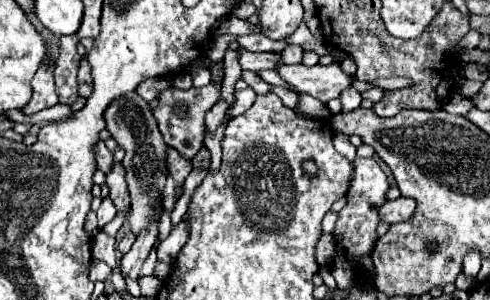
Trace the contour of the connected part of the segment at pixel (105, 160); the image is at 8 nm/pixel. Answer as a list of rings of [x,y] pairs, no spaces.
[[[98,142],[98,146],[94,146],[94,156],[96,156],[96,164],[98,164],[98,170],[102,170],[104,174],[110,172],[110,166],[114,162],[112,158],[112,152],[106,148],[104,142]]]

